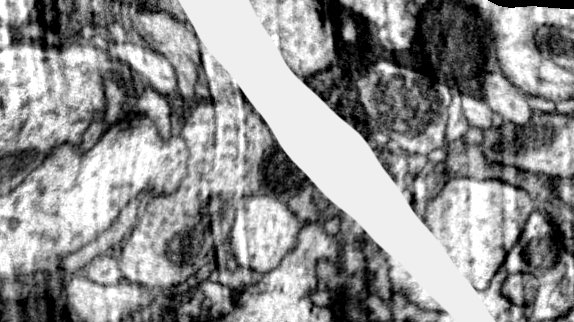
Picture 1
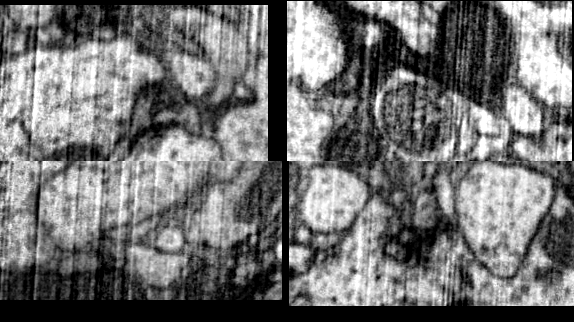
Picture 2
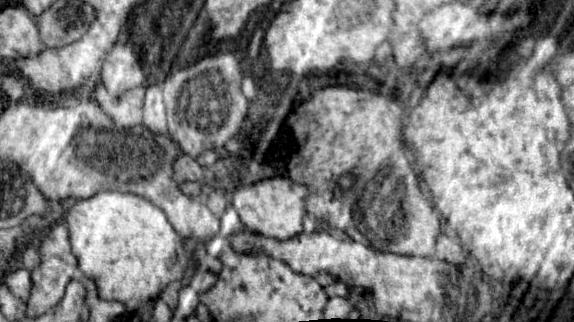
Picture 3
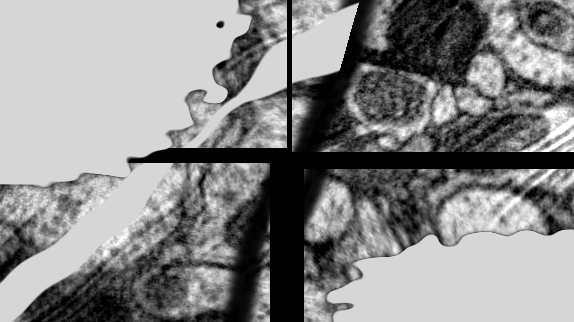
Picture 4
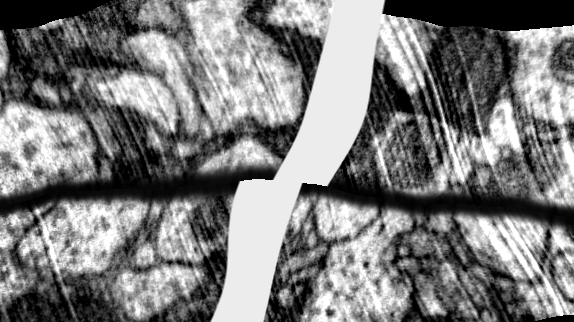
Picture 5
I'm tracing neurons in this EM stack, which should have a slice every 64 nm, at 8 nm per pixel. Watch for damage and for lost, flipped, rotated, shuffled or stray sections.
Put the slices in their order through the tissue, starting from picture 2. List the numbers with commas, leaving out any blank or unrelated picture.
2, 1, 5, 4, 3

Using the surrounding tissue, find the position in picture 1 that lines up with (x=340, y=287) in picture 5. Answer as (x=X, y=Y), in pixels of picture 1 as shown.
(x=264, y=314)

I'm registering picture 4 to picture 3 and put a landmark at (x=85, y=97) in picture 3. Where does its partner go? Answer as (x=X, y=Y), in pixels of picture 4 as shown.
(x=524, y=91)

